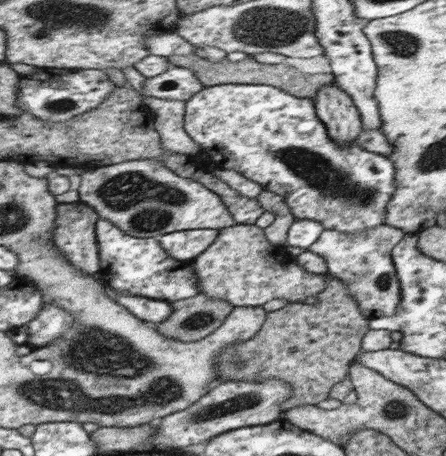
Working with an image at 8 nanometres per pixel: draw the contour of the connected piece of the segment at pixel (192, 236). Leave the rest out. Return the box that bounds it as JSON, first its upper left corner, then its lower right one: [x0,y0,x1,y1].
[158,229,219,262]

